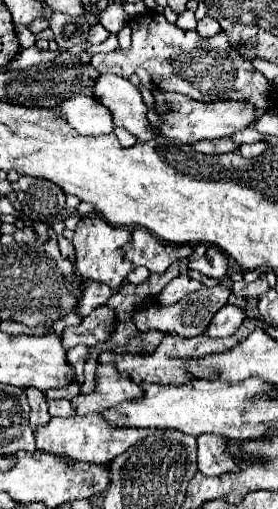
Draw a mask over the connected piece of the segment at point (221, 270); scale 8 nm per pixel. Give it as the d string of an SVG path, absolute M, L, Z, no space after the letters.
M209 247L201 259L189 261L189 269L201 271L211 279L223 279L227 273L227 255L217 247Z

